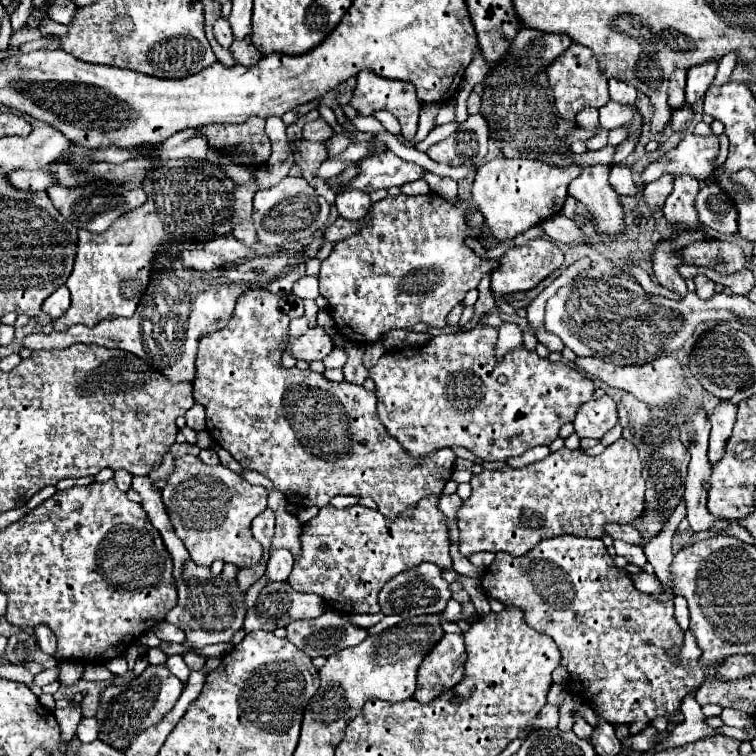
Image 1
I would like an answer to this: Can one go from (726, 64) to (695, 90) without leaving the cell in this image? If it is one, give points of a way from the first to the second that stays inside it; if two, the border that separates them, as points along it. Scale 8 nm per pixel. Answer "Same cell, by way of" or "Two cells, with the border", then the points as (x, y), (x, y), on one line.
Two cells, with the border (712, 85), (718, 70), (719, 59)

